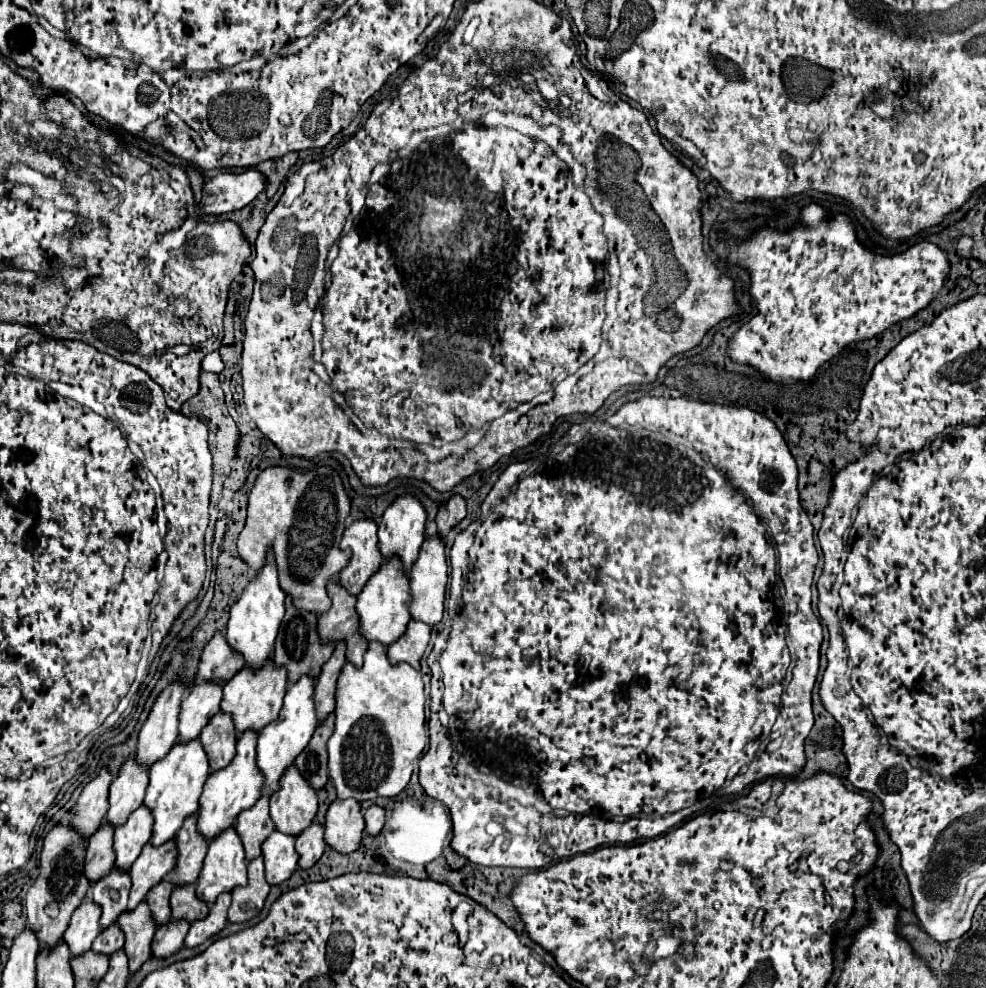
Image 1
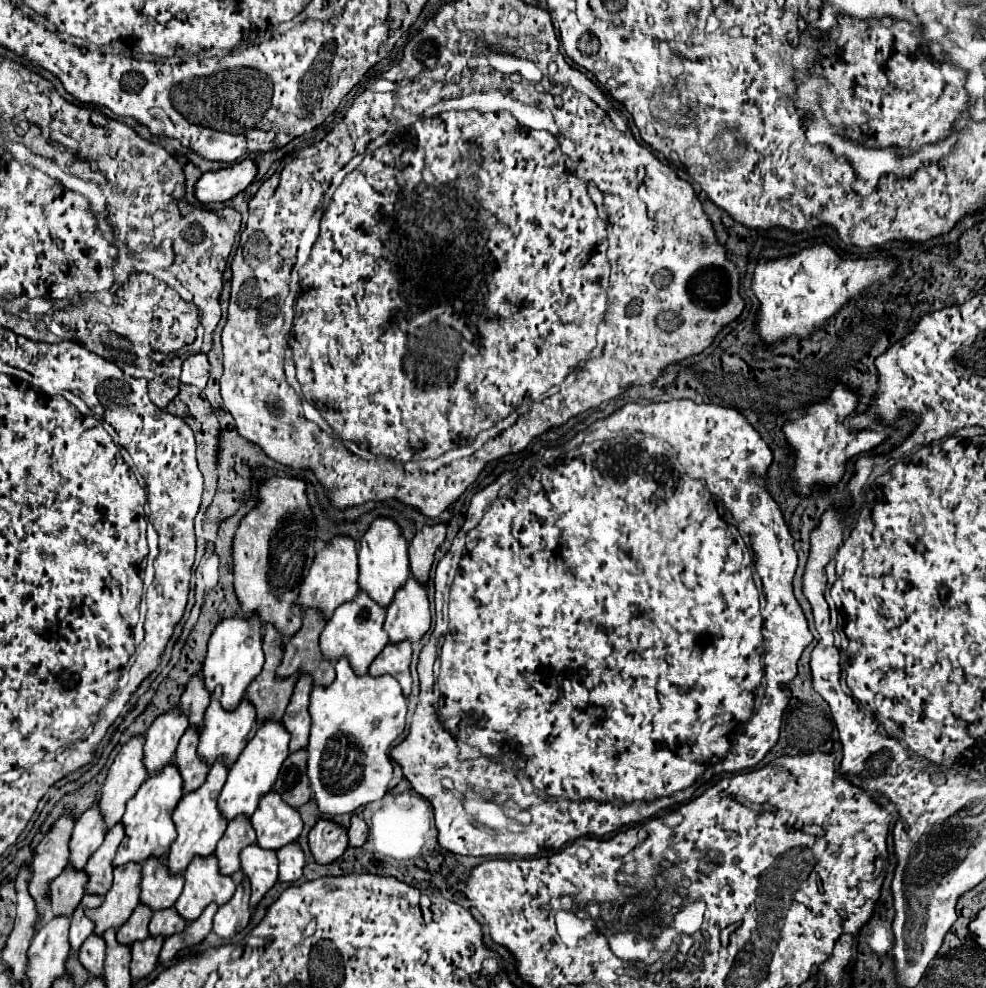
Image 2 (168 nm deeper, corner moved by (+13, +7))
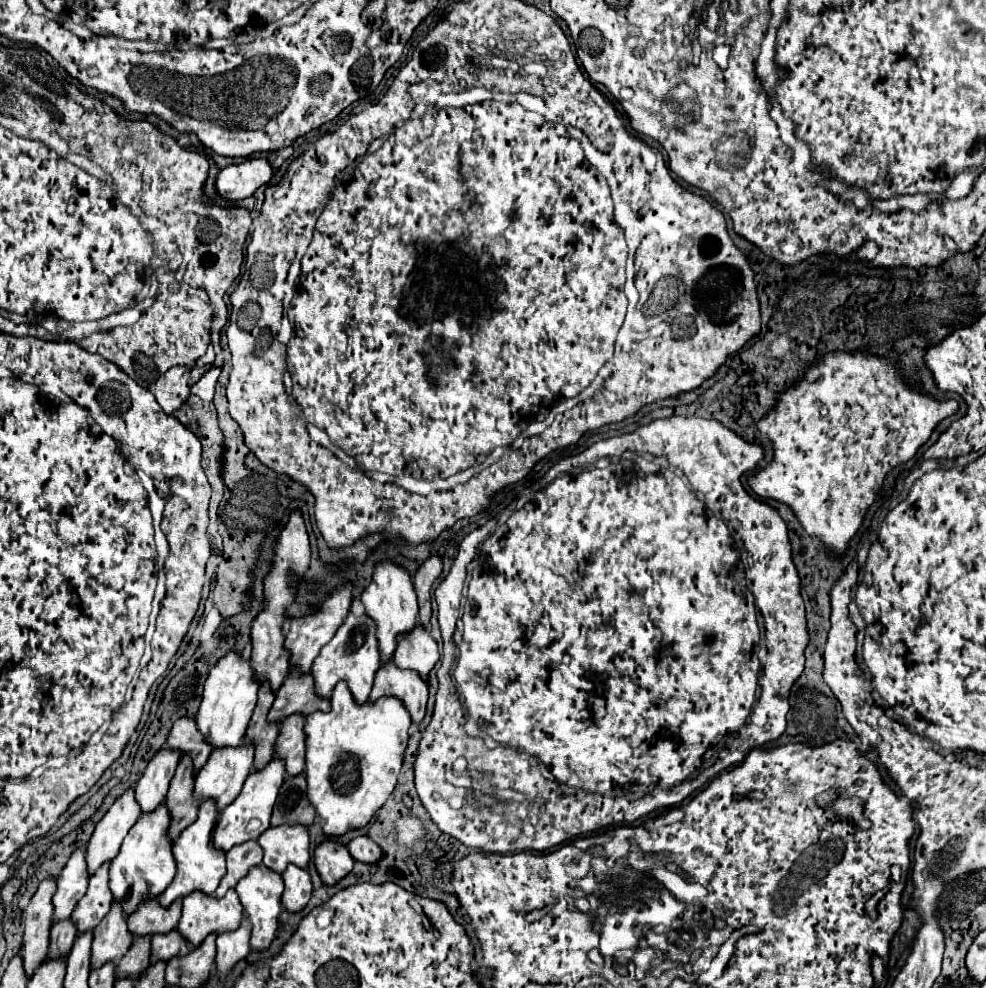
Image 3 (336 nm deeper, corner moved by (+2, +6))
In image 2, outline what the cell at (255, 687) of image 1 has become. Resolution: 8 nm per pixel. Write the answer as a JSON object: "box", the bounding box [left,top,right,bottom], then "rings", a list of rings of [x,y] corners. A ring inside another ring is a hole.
{"box":[199,686,257,766],"rings":[[[217,686],[211,694],[211,702],[205,710],[205,720],[203,720],[203,734],[201,734],[201,742],[199,742],[199,756],[203,760],[207,760],[207,764],[213,764],[215,758],[223,756],[225,762],[231,766],[231,762],[235,762],[235,758],[239,756],[239,750],[243,750],[243,746],[251,740],[251,734],[255,734],[257,730],[257,710],[255,706],[243,698],[237,708],[233,710],[225,710],[221,706],[221,686]]]}

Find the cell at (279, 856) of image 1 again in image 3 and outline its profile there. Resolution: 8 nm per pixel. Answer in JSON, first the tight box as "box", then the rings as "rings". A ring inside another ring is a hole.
{"box":[236,865,284,951],"rings":[[[264,865],[250,869],[250,873],[236,885],[236,893],[240,899],[240,905],[244,907],[244,917],[250,921],[250,951],[266,951],[274,939],[276,927],[278,927],[278,915],[282,911],[280,897],[284,891],[282,875],[272,873]]]}

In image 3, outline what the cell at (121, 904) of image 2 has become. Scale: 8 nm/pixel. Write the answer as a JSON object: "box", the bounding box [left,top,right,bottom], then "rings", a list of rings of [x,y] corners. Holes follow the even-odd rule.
{"box":[90,907,130,969],"rings":[[[112,907],[92,933],[90,969],[98,969],[126,955],[130,947],[130,931],[126,931],[126,919],[122,919],[122,911],[118,911],[118,907]]]}

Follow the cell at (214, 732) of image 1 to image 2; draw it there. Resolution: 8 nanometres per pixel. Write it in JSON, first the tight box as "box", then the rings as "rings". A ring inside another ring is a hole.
{"box":[175,726,209,792],"rings":[[[189,726],[175,754],[175,764],[179,766],[179,772],[183,774],[183,792],[191,792],[199,788],[205,782],[209,772],[209,766],[199,756],[197,746],[199,746],[199,728]]]}

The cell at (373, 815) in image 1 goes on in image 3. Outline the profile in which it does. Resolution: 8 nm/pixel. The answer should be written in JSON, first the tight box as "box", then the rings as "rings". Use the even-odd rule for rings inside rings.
{"box":[348,837,382,863],"rings":[[[356,837],[348,843],[348,851],[356,861],[376,863],[382,857],[382,849],[368,837]]]}

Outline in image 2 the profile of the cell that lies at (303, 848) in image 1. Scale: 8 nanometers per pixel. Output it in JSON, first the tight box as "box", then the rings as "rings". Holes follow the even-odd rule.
{"box":[277,842,305,882],"rings":[[[291,842],[277,850],[279,858],[279,880],[283,882],[295,882],[303,874],[303,864],[305,864],[305,854],[299,846],[299,842]]]}

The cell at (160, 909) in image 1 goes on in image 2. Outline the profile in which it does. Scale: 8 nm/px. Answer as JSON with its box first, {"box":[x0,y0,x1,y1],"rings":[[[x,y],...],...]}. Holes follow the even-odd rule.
{"box":[117,904,151,946],"rings":[[[137,904],[129,920],[117,930],[119,942],[131,946],[135,940],[143,940],[149,936],[149,920],[151,920],[151,910],[145,904]]]}

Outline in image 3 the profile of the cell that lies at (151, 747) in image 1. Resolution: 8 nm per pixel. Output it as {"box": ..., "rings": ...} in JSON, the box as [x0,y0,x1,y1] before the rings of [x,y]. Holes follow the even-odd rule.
{"box":[86,787,138,877],"rings":[[[130,787],[102,817],[86,845],[86,871],[90,877],[102,863],[112,861],[118,855],[118,847],[138,817],[138,803],[134,803],[134,791]]]}

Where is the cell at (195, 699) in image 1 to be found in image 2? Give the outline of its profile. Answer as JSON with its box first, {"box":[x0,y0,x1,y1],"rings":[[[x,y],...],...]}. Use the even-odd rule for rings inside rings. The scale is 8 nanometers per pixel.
{"box":[145,708,187,774],"rings":[[[171,708],[155,718],[145,734],[145,766],[149,774],[161,770],[163,764],[175,758],[175,748],[187,726],[187,714],[179,708]]]}

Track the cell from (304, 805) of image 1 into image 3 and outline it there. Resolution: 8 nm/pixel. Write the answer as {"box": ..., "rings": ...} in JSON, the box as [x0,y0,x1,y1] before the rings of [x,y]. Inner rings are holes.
{"box":[258,827,310,873],"rings":[[[306,827],[266,829],[258,843],[264,849],[264,865],[276,873],[284,873],[290,863],[300,869],[306,869],[310,863],[310,839]]]}

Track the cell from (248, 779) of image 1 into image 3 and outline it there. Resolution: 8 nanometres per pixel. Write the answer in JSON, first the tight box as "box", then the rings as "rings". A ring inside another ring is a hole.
{"box":[158,803,226,907],"rings":[[[202,803],[200,811],[198,811],[198,819],[190,827],[186,827],[186,831],[172,843],[174,845],[172,857],[176,861],[176,877],[174,877],[174,883],[170,883],[170,887],[158,897],[158,903],[162,907],[170,907],[174,901],[184,899],[186,895],[190,895],[194,891],[202,891],[206,895],[212,895],[216,891],[222,875],[226,873],[224,853],[214,849],[210,843],[210,835],[212,835],[216,817],[218,817],[216,807],[212,803]]]}

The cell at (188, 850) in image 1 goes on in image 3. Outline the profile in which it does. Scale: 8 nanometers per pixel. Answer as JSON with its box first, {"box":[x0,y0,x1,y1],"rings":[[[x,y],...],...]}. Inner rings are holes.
{"box":[128,901,182,937],"rings":[[[182,901],[178,903],[172,903],[168,909],[160,907],[160,903],[146,903],[146,907],[142,907],[142,911],[138,911],[138,915],[130,915],[128,919],[128,931],[132,933],[132,937],[146,937],[146,935],[158,935],[158,933],[168,933],[172,929],[176,929],[178,925],[178,919],[180,919],[180,905]]]}

